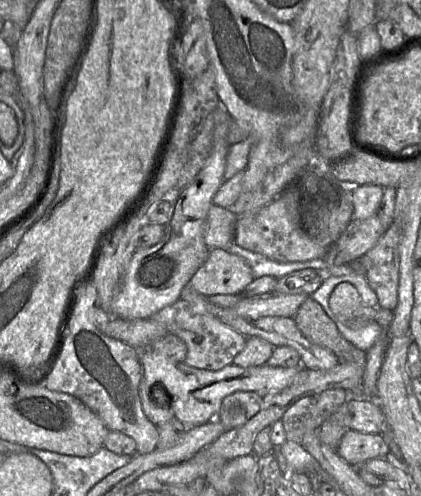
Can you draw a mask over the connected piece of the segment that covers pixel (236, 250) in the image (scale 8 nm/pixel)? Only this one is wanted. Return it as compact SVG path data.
M235 242L229 246L228 250L246 260L251 268L254 279L262 276L273 276L279 279L297 270L307 268L323 270L327 267L327 261L325 258L304 262L275 262L261 254L244 249L238 246Z

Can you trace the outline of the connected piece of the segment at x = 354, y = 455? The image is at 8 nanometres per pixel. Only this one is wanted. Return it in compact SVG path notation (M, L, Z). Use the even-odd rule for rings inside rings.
M349 429L342 436L337 454L348 464L360 466L374 458L386 458L390 449L380 434L362 433Z

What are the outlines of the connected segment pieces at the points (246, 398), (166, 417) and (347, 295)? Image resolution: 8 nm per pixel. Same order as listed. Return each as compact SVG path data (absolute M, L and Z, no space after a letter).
M237 391L226 396L217 414L225 429L239 428L245 425L260 410L262 396L252 391Z
M143 379L139 383L139 398L146 417L159 426L174 418L171 397L160 384L149 386Z
M341 283L334 289L329 306L336 317L350 328L361 328L375 321L378 309L382 309L366 305L350 283Z

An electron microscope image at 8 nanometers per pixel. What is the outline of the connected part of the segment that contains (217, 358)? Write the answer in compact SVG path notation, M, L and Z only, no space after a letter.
M182 300L161 309L150 318L166 327L170 334L184 341L187 346L184 363L194 368L218 371L233 364L235 356L246 345L247 338L243 334L211 316L196 313L188 303Z

